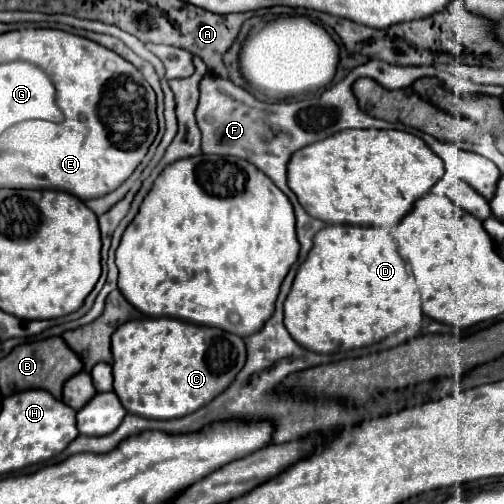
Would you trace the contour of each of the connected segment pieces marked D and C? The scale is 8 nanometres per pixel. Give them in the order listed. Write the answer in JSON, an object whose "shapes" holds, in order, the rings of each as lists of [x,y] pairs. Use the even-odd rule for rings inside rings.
{"shapes":[[[[324,226],[314,236],[312,252],[300,266],[292,290],[284,302],[284,324],[290,336],[310,352],[334,354],[376,344],[422,318],[422,300],[414,276],[406,272],[409,262],[398,254],[388,230],[372,226]]],[[[142,318],[118,326],[112,334],[114,392],[136,416],[170,420],[206,406],[222,394],[244,368],[246,346],[236,334],[176,318]]]]}

